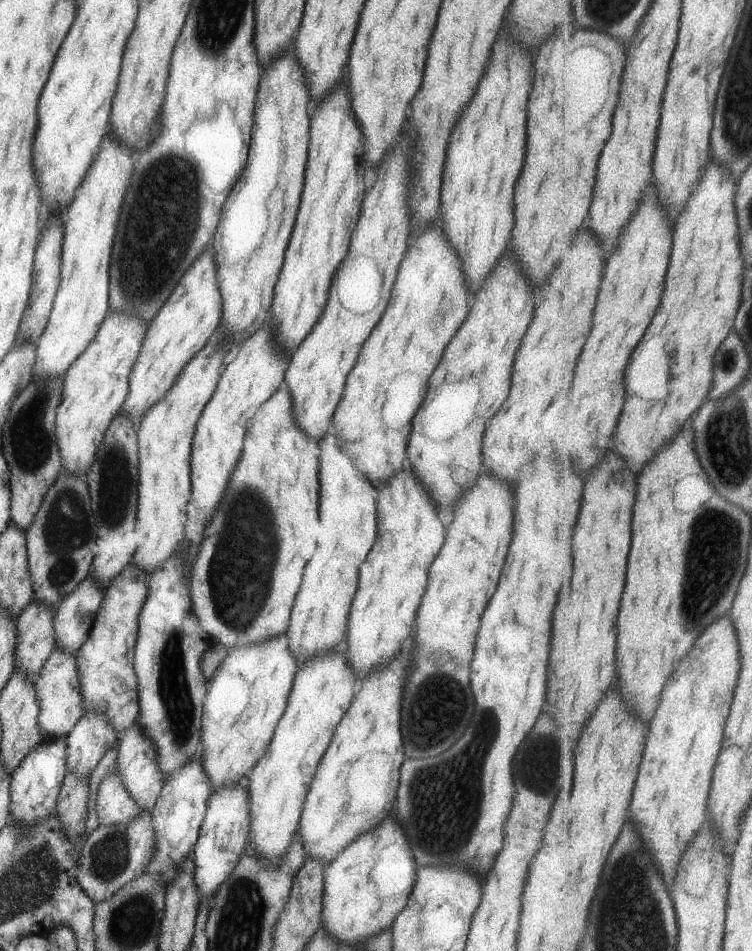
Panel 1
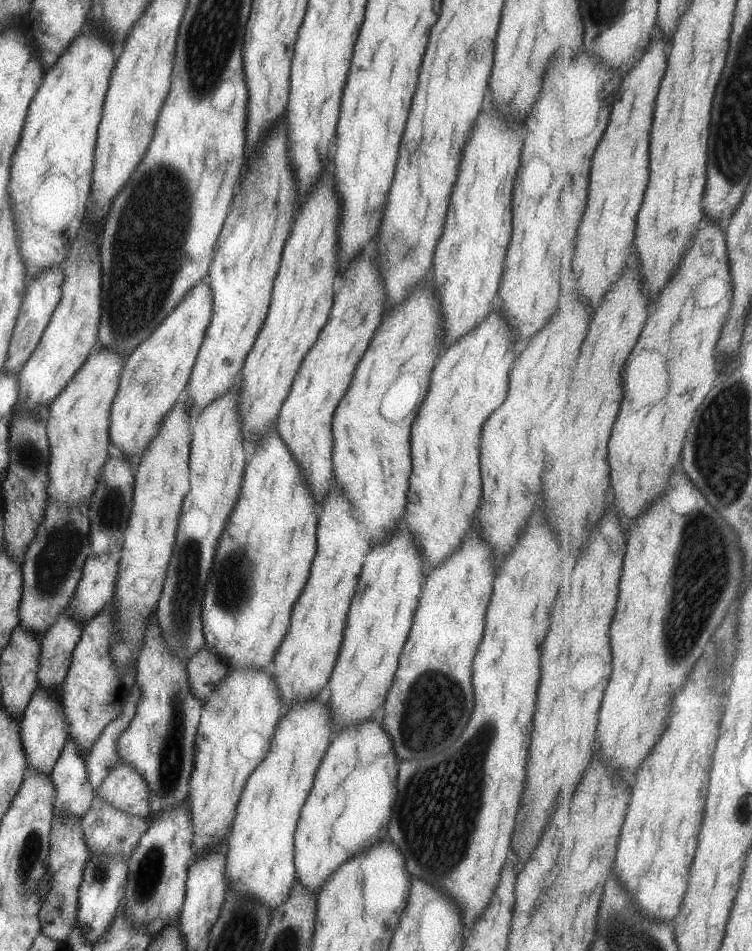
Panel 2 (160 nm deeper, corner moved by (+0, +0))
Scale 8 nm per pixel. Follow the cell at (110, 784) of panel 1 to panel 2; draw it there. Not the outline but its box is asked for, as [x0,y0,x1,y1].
[80,796,146,859]

